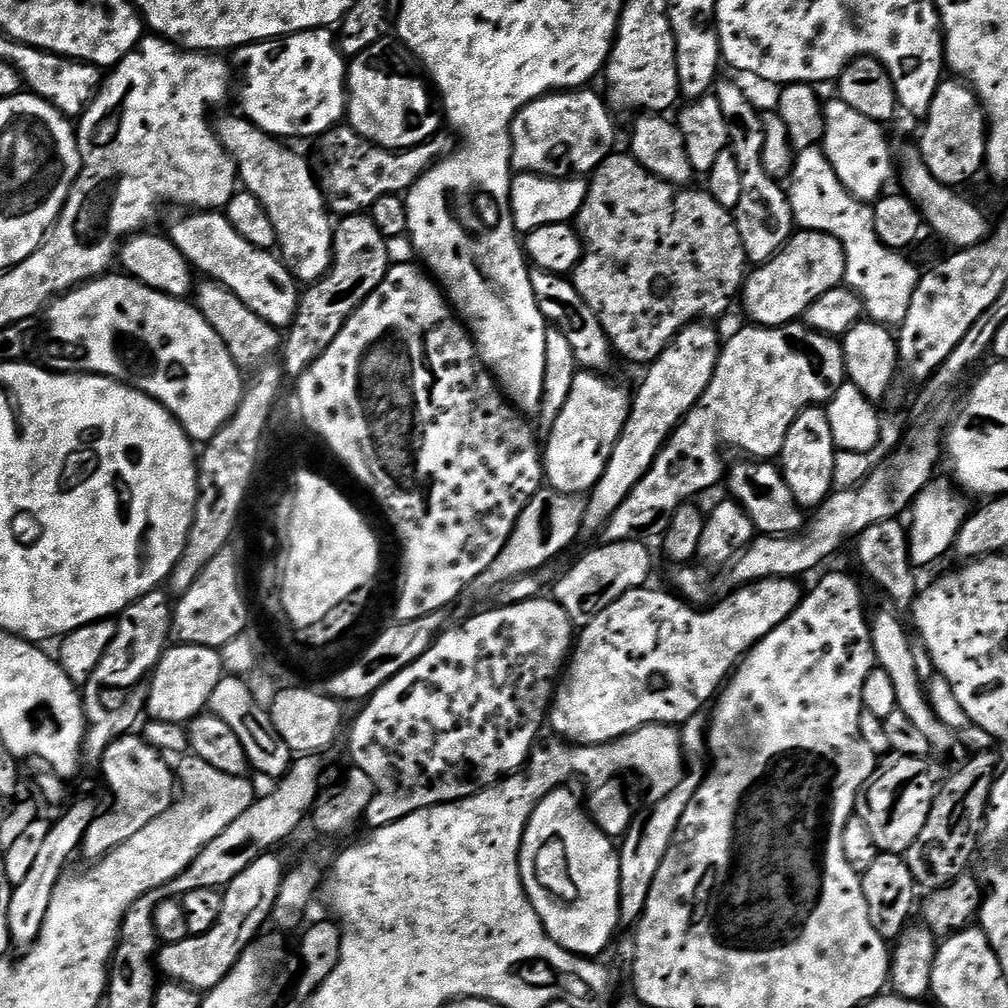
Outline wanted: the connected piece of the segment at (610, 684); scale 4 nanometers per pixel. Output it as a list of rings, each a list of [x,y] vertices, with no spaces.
[[[795,579],[755,580],[752,584],[737,587],[735,589],[737,592],[730,593],[721,604],[714,605],[715,603],[713,603],[703,610],[685,602],[679,595],[673,594],[671,591],[669,591],[670,593],[655,592],[652,586],[635,588],[626,594],[622,594],[622,598],[618,598],[618,602],[606,606],[606,610],[602,610],[602,614],[598,614],[598,618],[594,618],[589,624],[585,624],[579,629],[578,639],[575,641],[566,665],[566,671],[562,676],[562,683],[555,689],[552,706],[548,709],[547,723],[550,728],[552,724],[553,730],[556,731],[553,733],[559,739],[572,746],[610,743],[612,740],[620,739],[646,724],[684,725],[687,720],[701,715],[705,711],[704,703],[708,699],[711,701],[721,691],[722,685],[731,677],[740,661],[747,656],[748,651],[759,640],[766,638],[766,634],[770,634],[770,630],[782,626],[782,622],[786,622],[786,618],[790,618],[790,614],[794,614],[794,610],[802,599],[802,588],[800,592],[800,588],[796,584],[799,583]]]

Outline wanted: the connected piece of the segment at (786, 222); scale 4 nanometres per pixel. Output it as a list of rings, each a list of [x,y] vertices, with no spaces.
[[[723,80],[715,85],[714,94],[718,98],[718,106],[722,106],[722,118],[726,118],[728,148],[740,175],[740,193],[734,215],[744,253],[748,256],[748,264],[759,266],[765,264],[771,256],[775,256],[793,236],[792,207],[781,181],[766,174],[762,166],[764,121],[761,113],[756,113],[756,108],[748,101],[747,94],[734,81]]]

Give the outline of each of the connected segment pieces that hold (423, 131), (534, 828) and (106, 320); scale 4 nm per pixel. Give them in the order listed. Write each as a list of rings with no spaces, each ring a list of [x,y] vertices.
[[[391,39],[374,42],[347,61],[346,124],[378,148],[403,150],[425,144],[441,131],[442,116],[417,61],[403,44]]]
[[[568,786],[555,788],[550,794],[546,794],[546,798],[542,798],[542,802],[538,802],[538,806],[534,810],[534,814],[530,818],[530,822],[524,831],[522,838],[522,846],[520,847],[520,877],[524,883],[524,893],[528,896],[528,901],[534,906],[534,910],[538,914],[538,918],[542,922],[542,926],[546,930],[546,934],[550,934],[553,943],[559,948],[564,948],[573,956],[582,956],[585,958],[596,958],[599,952],[604,952],[608,948],[608,943],[612,939],[615,941],[616,928],[621,927],[620,923],[620,853],[617,845],[614,843],[613,837],[606,835],[602,830],[598,830],[598,826],[588,815],[582,800],[579,800],[573,790]]]
[[[127,274],[112,275],[98,276],[95,280],[89,280],[87,284],[81,284],[79,288],[73,288],[72,291],[56,297],[46,309],[49,334],[60,344],[73,344],[74,347],[81,348],[88,355],[87,371],[89,373],[109,376],[111,380],[119,380],[122,384],[129,384],[130,387],[137,388],[142,394],[158,401],[178,421],[182,430],[186,430],[186,434],[193,442],[206,442],[210,438],[214,438],[214,434],[218,434],[218,430],[222,430],[222,426],[228,423],[229,418],[236,413],[242,402],[246,387],[245,377],[240,377],[243,376],[242,369],[236,365],[234,358],[230,358],[230,350],[226,350],[222,338],[218,338],[218,334],[214,334],[214,326],[210,326],[210,322],[206,322],[206,318],[202,318],[202,314],[196,309],[195,303],[179,296],[162,294],[158,290],[146,286],[141,280],[132,279]]]

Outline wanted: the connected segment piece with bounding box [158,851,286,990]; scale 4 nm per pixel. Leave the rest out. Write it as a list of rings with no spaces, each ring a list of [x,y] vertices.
[[[275,851],[265,852],[257,860],[250,862],[250,866],[246,866],[246,870],[242,870],[242,874],[238,874],[238,878],[234,878],[234,882],[230,882],[227,888],[223,889],[222,918],[218,918],[218,922],[209,932],[201,936],[188,936],[182,942],[166,944],[159,949],[158,968],[163,975],[164,972],[168,975],[165,977],[169,981],[185,984],[188,988],[207,990],[216,988],[228,977],[240,955],[256,941],[257,936],[265,931],[264,923],[267,925],[272,919],[272,911],[286,871],[286,865],[276,855]]]

